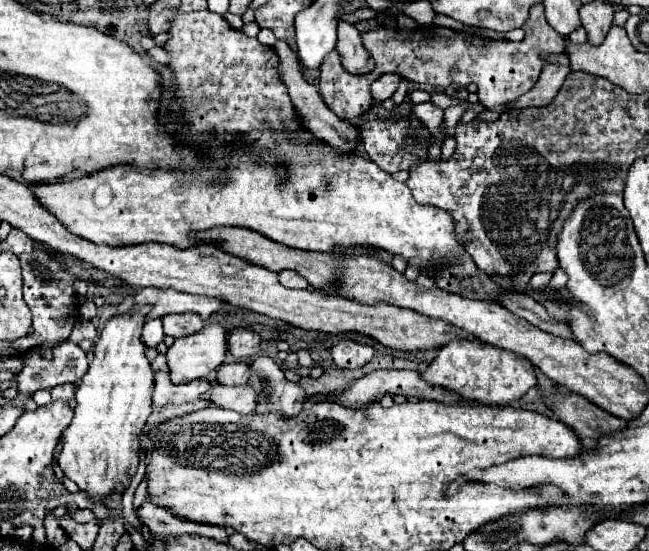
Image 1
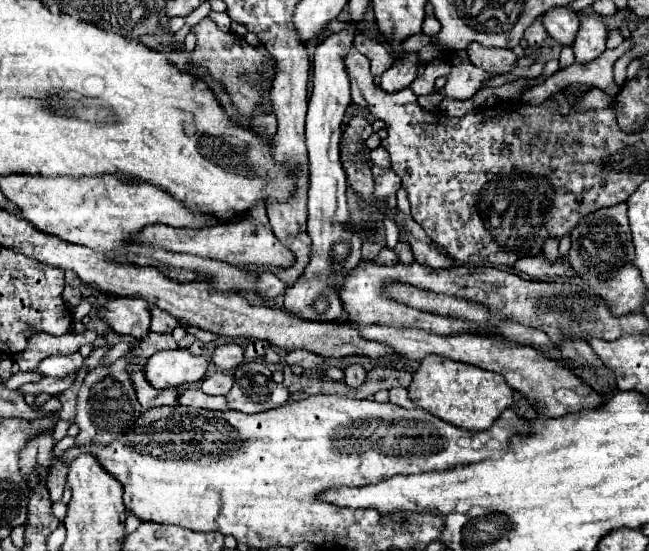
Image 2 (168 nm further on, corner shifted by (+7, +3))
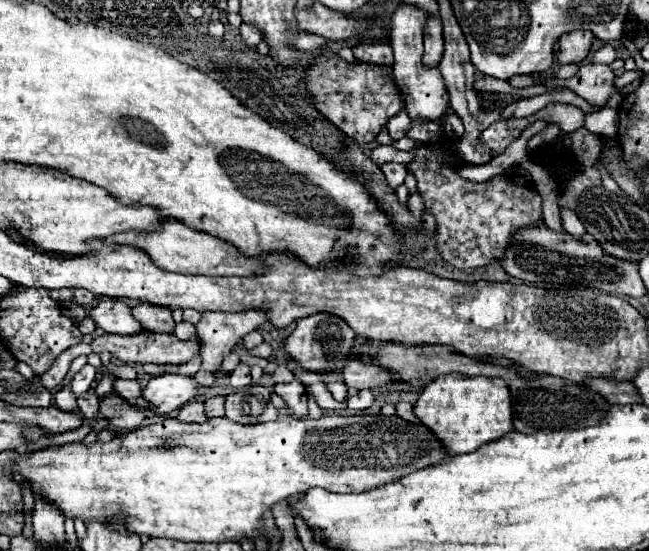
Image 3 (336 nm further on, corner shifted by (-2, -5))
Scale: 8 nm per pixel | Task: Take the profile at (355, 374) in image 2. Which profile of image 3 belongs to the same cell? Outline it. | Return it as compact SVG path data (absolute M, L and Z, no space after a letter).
M359 390L355 396L347 398L347 406L355 408L355 410L365 410L373 404L373 400L375 400L375 396L371 390Z

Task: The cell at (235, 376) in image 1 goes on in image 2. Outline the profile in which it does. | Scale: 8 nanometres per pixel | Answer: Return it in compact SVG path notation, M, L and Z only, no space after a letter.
M214 372L212 376L204 378L200 390L204 394L210 394L210 396L226 396L230 392L232 384L234 384L232 374L228 374L228 372Z

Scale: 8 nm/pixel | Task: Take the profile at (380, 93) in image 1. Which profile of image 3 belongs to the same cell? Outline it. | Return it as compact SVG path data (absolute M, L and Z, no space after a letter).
M429 16L425 24L425 54L423 54L423 66L425 68L437 68L437 64L443 58L443 34L441 34L441 20Z

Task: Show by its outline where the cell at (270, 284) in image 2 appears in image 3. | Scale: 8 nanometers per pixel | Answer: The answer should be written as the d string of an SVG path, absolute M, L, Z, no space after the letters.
M249 308L239 312L203 312L197 324L197 336L201 340L201 368L217 372L225 354L251 330L257 330L269 320L265 310Z

